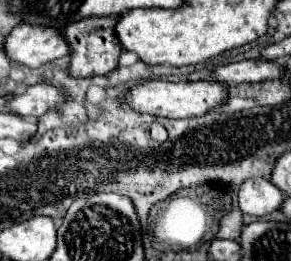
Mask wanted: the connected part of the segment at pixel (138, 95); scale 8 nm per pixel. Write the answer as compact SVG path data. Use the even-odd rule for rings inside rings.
M149 80L133 86L125 96L125 102L129 104L129 108L137 112L147 112L165 118L189 118L189 116L203 116L211 110L217 110L227 100L227 94L229 94L227 86L223 82L213 82L213 80L179 82L179 84L167 80Z

